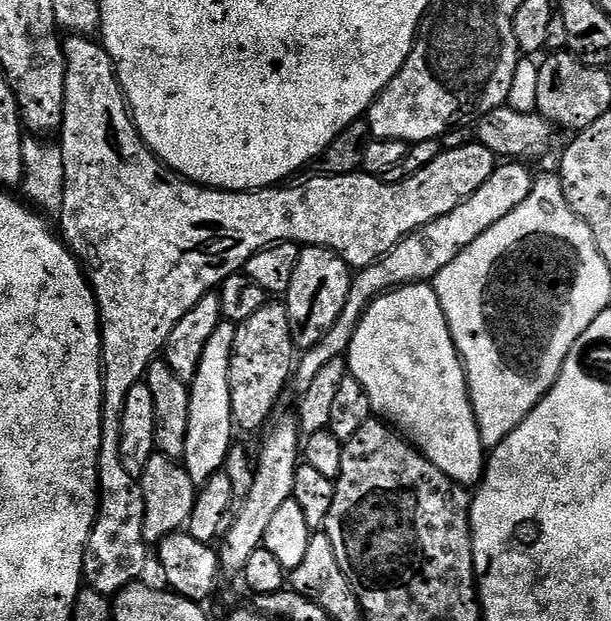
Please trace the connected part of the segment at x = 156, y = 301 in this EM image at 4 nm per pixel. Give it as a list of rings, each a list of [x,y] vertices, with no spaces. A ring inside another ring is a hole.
[[[68,36],[63,39],[62,45],[64,47],[64,63],[66,64],[66,100],[64,101],[64,122],[60,126],[58,131],[58,145],[60,151],[62,152],[62,160],[64,161],[64,203],[60,209],[58,221],[60,221],[59,233],[62,235],[63,241],[66,243],[69,250],[71,250],[72,255],[76,257],[76,261],[80,264],[80,269],[83,270],[85,278],[88,280],[88,285],[92,288],[92,295],[96,297],[96,307],[100,313],[100,365],[104,371],[104,395],[102,396],[102,440],[100,441],[100,451],[98,452],[98,480],[96,481],[96,488],[98,491],[98,509],[96,512],[96,522],[92,525],[92,531],[88,537],[88,542],[84,546],[84,576],[83,581],[86,583],[87,589],[98,592],[99,594],[106,594],[109,596],[115,596],[120,593],[121,590],[126,589],[129,584],[134,581],[143,579],[144,565],[147,564],[148,558],[150,562],[150,546],[149,543],[144,540],[144,497],[140,491],[140,483],[137,479],[130,476],[130,472],[126,472],[126,468],[123,467],[120,456],[120,436],[121,436],[121,424],[122,420],[122,408],[126,406],[126,392],[130,392],[130,388],[134,388],[134,384],[138,384],[147,375],[148,365],[151,362],[157,361],[161,357],[162,351],[166,343],[168,343],[168,337],[170,332],[174,332],[174,324],[178,324],[178,320],[182,320],[182,316],[186,316],[186,312],[190,312],[190,308],[194,308],[194,304],[198,304],[198,300],[202,300],[202,296],[213,293],[217,288],[222,285],[223,282],[228,279],[231,274],[238,274],[243,271],[246,260],[250,260],[250,256],[254,256],[254,252],[258,252],[263,246],[269,246],[275,242],[295,242],[301,247],[305,246],[324,246],[327,250],[333,250],[336,255],[343,260],[345,264],[350,268],[359,268],[362,266],[369,266],[372,262],[378,261],[380,257],[386,252],[390,252],[390,248],[394,248],[399,244],[400,241],[406,237],[407,234],[413,234],[419,226],[425,226],[430,224],[430,220],[438,220],[438,216],[446,216],[446,212],[454,212],[454,208],[458,208],[458,204],[462,204],[465,200],[471,196],[474,192],[478,192],[478,188],[482,188],[482,184],[486,184],[486,180],[490,180],[492,171],[496,169],[498,165],[497,155],[490,152],[490,148],[481,146],[479,144],[469,144],[463,146],[462,148],[454,148],[453,150],[444,150],[436,157],[430,164],[426,164],[426,168],[422,168],[422,172],[418,172],[414,176],[410,176],[406,180],[402,180],[398,184],[391,186],[386,184],[375,174],[366,174],[363,172],[357,172],[355,174],[347,174],[346,176],[315,176],[309,182],[304,182],[301,186],[288,186],[292,184],[284,184],[279,188],[269,188],[266,190],[254,190],[251,192],[237,192],[234,190],[213,190],[211,186],[198,186],[194,182],[189,182],[187,178],[183,178],[181,174],[174,174],[167,166],[163,165],[159,158],[152,153],[152,149],[148,147],[144,141],[140,139],[140,134],[136,130],[136,126],[132,123],[132,115],[128,109],[128,104],[124,100],[124,90],[120,86],[120,80],[116,76],[116,66],[112,63],[112,58],[108,55],[108,51],[104,49],[103,45],[99,41],[93,40],[88,36]]]

